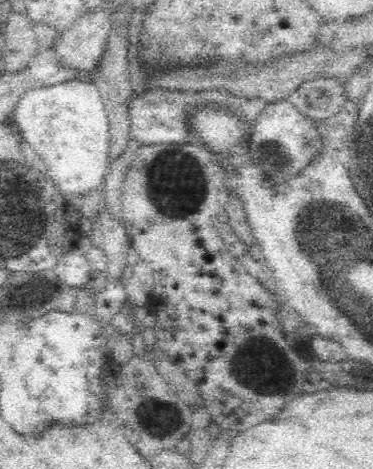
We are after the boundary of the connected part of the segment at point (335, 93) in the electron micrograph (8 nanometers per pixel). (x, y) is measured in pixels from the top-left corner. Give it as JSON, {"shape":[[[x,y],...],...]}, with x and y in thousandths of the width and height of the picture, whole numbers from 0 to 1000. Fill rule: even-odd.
{"shape":[[[885,166],[823,171],[761,205],[761,213],[834,258],[855,258],[898,243],[933,194],[933,177]]]}

